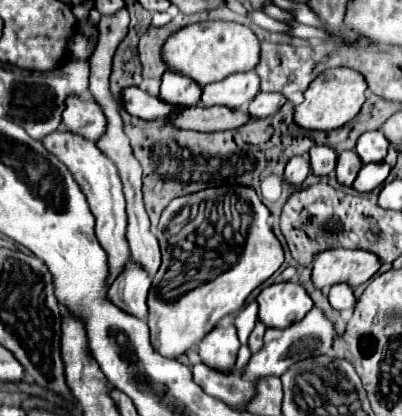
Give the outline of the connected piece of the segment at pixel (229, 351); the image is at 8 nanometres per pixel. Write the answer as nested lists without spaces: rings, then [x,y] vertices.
[[[217,325],[197,345],[201,361],[213,369],[231,369],[235,365],[237,351],[239,351],[239,339],[237,339],[237,329],[233,325],[229,327]]]

